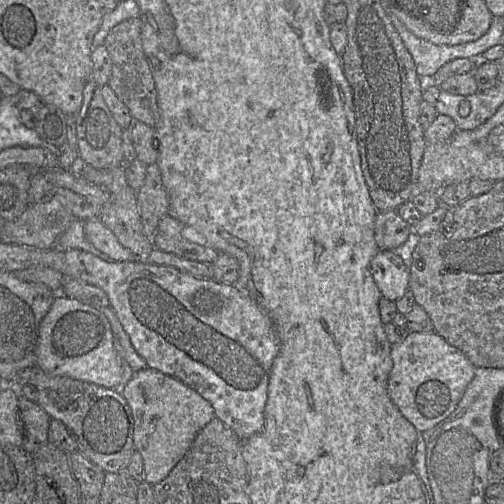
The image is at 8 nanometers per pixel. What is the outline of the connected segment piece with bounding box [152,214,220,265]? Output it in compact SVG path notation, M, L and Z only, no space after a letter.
M171 214L164 216L158 225L153 245L157 250L171 253L179 258L212 265L220 253L208 245L187 240L183 234L184 225Z

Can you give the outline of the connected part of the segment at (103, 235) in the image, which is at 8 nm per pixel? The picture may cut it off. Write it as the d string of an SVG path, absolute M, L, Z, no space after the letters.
M100 218L87 220L83 224L88 241L112 261L128 262L138 260L118 241L115 234L103 224Z

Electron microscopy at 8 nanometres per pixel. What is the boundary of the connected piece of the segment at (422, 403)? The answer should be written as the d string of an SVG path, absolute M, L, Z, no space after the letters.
M435 331L409 332L403 341L391 345L391 358L389 396L420 432L433 428L454 412L475 375L475 367L469 359Z

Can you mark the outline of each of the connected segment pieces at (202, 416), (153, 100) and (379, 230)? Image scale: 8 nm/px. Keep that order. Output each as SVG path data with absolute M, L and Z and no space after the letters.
M146 367L134 372L121 394L129 404L134 419L134 448L143 458L144 481L155 485L162 481L183 458L198 432L214 417L214 408L209 401L182 381L156 369Z
M140 17L129 18L114 26L107 35L104 46L112 60L109 87L127 106L132 118L155 128L159 120L159 107L155 81L142 47L142 21Z
M396 211L378 212L374 223L374 239L379 250L391 250L401 246L413 227Z

